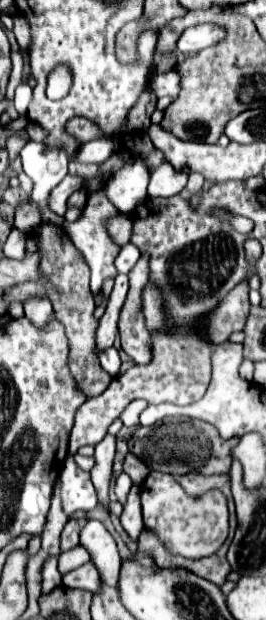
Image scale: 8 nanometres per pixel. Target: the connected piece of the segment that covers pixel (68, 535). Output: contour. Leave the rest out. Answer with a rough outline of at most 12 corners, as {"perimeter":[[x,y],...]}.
{"perimeter":[[86,519],[67,522],[60,537],[61,552],[79,544],[77,530]]}

